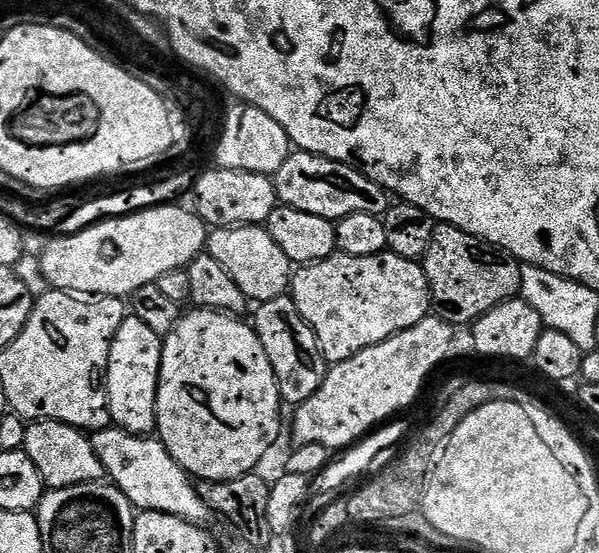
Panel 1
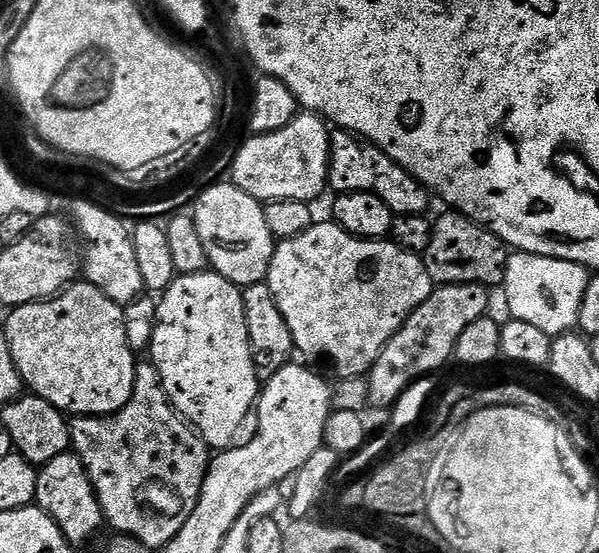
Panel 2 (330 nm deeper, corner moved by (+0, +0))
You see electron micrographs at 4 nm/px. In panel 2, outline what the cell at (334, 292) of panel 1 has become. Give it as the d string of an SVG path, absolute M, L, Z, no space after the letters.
M335 222L313 223L293 240L281 240L270 262L267 284L290 326L296 352L304 356L325 356L336 367L337 377L363 377L372 371L376 359L390 338L411 316L412 311L434 291L430 274L417 253L393 244L391 239L360 240L342 230Z

